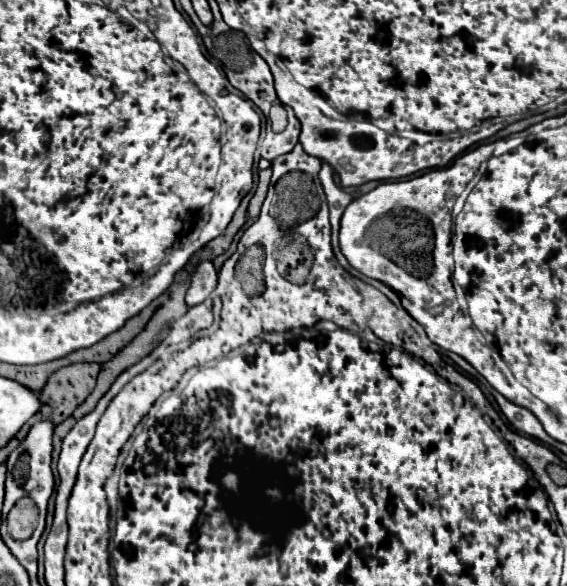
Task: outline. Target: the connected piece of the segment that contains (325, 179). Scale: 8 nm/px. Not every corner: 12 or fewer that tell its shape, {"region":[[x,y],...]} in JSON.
{"region":[[322,164],[318,178],[330,208],[332,248],[338,260],[338,228],[342,212],[352,202],[332,180],[332,166]]}

